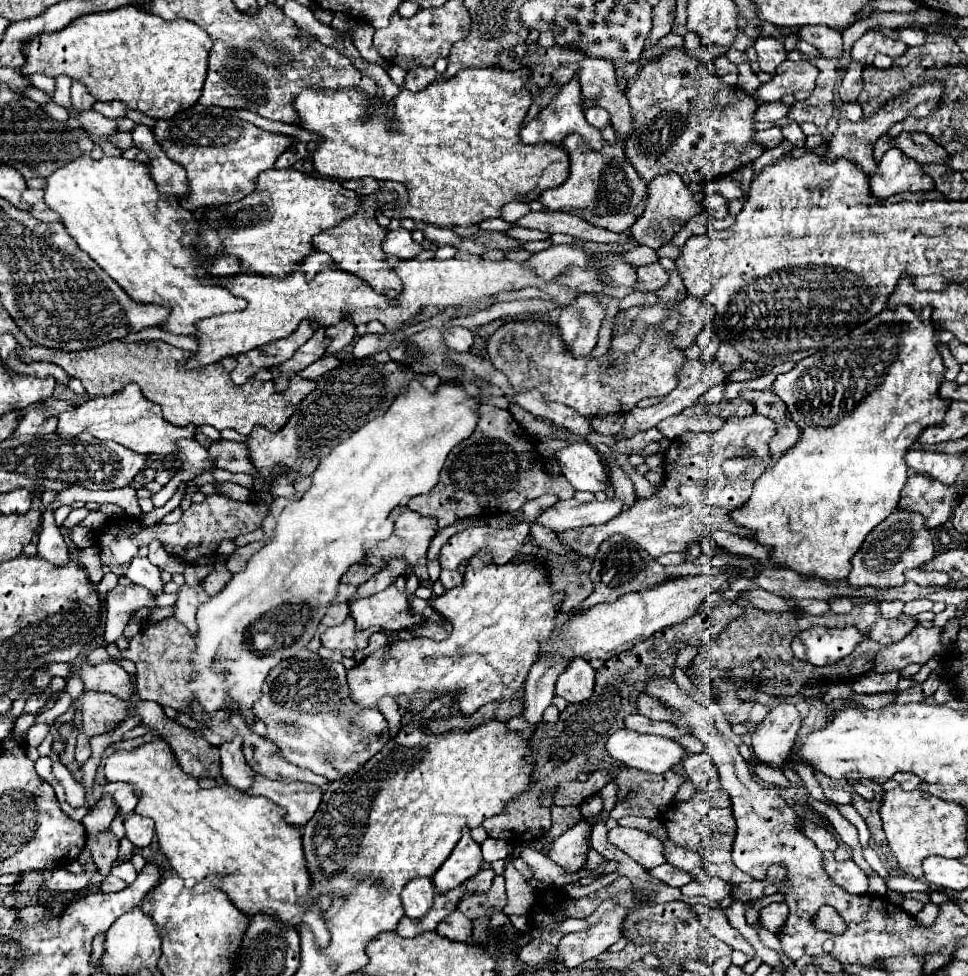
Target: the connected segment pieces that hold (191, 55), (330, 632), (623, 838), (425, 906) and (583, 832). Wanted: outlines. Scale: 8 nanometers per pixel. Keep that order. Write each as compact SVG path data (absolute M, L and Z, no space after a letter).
M124 7L106 13L84 15L66 25L62 31L32 37L24 45L26 63L22 65L20 73L22 75L42 73L48 77L68 75L70 79L82 81L86 89L96 97L96 101L120 99L126 103L128 109L136 109L154 119L170 119L174 117L174 113L188 109L198 101L206 79L210 47L212 39L196 23L184 19L164 21L162 17L152 15L144 9Z
M348 617L342 625L327 628L321 635L321 643L324 643L328 649L356 649L356 627L354 619Z
M614 827L608 831L608 841L622 849L628 857L632 857L636 863L640 863L646 871L666 863L662 851L662 841L656 837L638 831L638 829L626 829L626 827Z
M414 877L402 889L402 905L408 917L424 917L432 909L432 881L428 877Z
M600 815L592 819L580 819L578 825L560 835L550 851L550 859L564 867L566 873L576 873L586 865L586 855L590 851L590 833L592 827L600 821Z

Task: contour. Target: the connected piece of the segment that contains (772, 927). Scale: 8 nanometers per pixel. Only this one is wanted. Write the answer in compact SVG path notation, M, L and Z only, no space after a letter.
M770 903L760 911L760 925L772 933L778 933L786 923L786 917L788 917L786 903Z

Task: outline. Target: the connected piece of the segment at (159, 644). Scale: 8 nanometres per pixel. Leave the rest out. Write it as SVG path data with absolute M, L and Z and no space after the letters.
M168 617L168 619L152 625L150 629L142 629L130 641L128 651L122 651L122 655L136 665L136 693L140 695L140 699L144 699L144 701L156 701L162 707L172 707L172 709L176 709L180 713L190 713L192 711L190 705L196 699L194 693L192 693L192 689L188 687L188 683L190 683L190 657L192 657L192 651L194 651L194 639L192 639L190 631L186 629L186 625L182 625L174 617Z

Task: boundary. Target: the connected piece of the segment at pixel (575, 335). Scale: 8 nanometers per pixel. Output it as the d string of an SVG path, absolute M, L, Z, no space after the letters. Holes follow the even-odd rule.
M582 293L578 301L570 305L570 309L562 311L558 321L560 335L576 357L588 355L596 347L604 315L606 305L600 303L598 295L594 293ZM578 313L582 313L582 317L578 317Z

